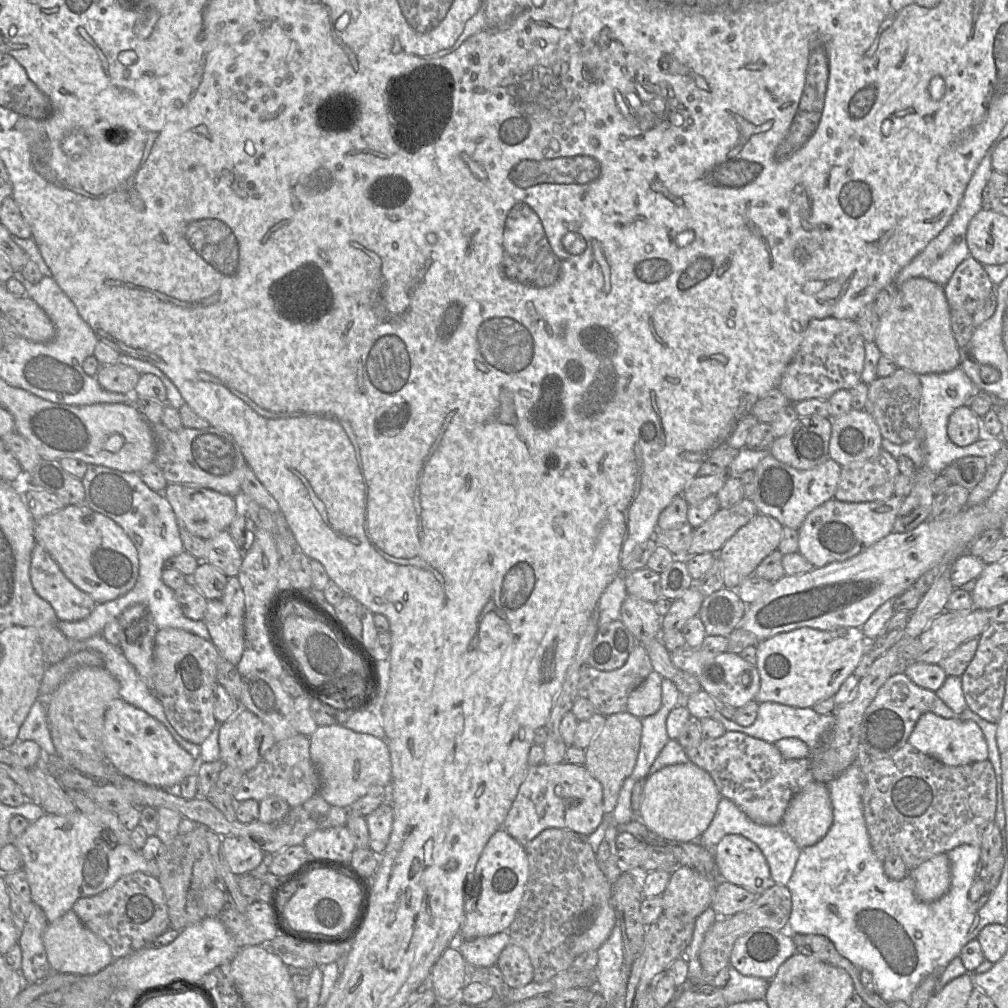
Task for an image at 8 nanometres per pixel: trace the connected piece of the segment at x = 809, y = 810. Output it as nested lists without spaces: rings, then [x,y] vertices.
[[[815,781],[791,799],[781,821],[783,829],[801,850],[824,838],[832,823],[829,790]]]

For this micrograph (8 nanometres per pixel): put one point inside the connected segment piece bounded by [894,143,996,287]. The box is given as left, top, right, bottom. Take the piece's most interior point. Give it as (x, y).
(937, 262)

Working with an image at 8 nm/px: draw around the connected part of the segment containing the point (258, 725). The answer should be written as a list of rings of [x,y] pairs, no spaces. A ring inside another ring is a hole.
[[[247,709],[220,726],[220,760],[244,773],[254,768],[275,744],[271,728]]]

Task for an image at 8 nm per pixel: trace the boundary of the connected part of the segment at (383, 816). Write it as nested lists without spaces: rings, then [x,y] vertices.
[[[383,803],[366,816],[369,831],[369,848],[381,855],[388,844],[393,825],[393,809],[390,803]]]

